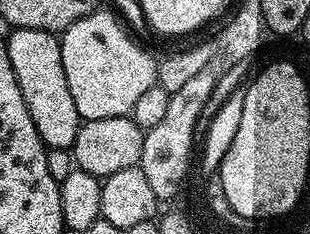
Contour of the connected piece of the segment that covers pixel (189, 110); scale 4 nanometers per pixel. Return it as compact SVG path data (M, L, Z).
M212 63L201 67L193 79L188 79L178 91L171 93L169 107L165 116L143 134L141 159L138 166L145 171L149 183L153 186L153 195L160 203L171 201L179 193L187 172L191 169L191 152L195 149L195 128L199 125L199 116L207 105L207 100L215 93L215 84L221 79L221 73Z

